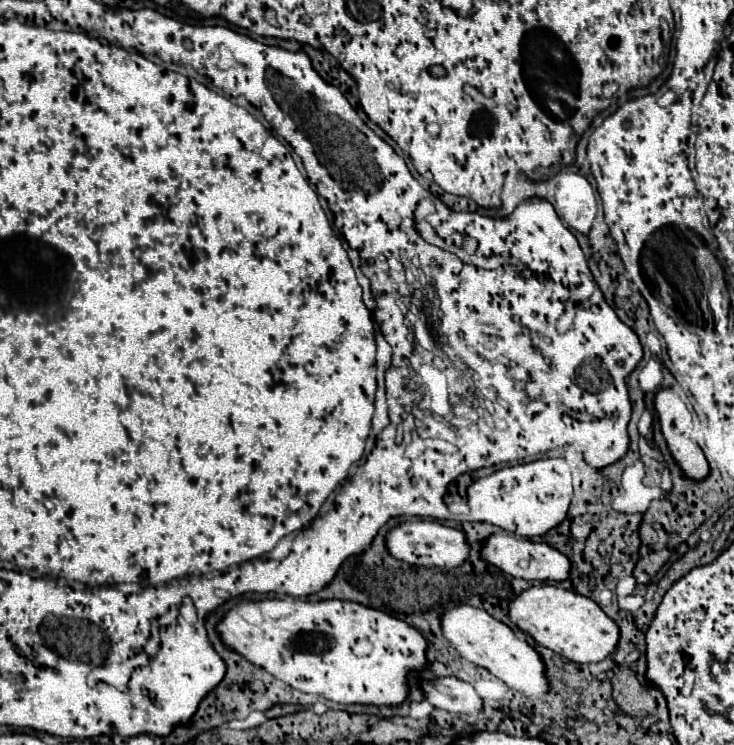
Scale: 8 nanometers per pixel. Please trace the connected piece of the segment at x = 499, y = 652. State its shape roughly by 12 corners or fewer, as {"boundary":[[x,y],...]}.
{"boundary":[[466,604],[440,614],[460,656],[512,690],[544,698],[540,656]]}

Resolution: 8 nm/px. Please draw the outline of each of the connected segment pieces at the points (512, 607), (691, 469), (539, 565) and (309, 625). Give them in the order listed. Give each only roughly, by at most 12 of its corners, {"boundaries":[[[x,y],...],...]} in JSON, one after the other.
{"boundaries":[[[546,584],[508,618],[570,662],[600,662],[618,626],[594,600]],[[660,388],[654,410],[666,446],[688,480],[710,466],[692,440],[692,414],[672,388]],[[490,534],[480,558],[514,578],[560,582],[570,562],[548,544]],[[338,599],[232,608],[230,650],[338,704],[400,704],[416,628]]]}

